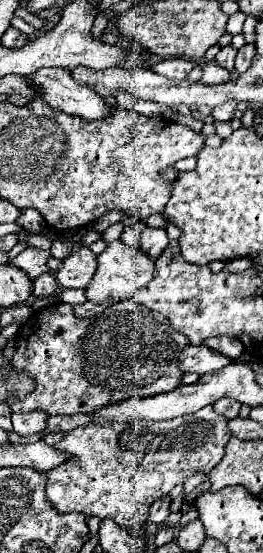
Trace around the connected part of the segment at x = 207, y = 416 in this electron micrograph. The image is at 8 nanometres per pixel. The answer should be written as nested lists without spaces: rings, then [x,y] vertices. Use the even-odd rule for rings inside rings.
[[[203,406],[193,414],[163,422],[141,420],[133,424],[89,424],[83,428],[75,428],[67,432],[65,438],[55,444],[55,448],[75,456],[77,464],[73,460],[73,464],[63,464],[61,468],[53,468],[53,472],[47,472],[47,498],[59,512],[81,512],[85,516],[111,518],[121,528],[139,530],[147,522],[149,508],[155,498],[169,494],[173,486],[183,484],[195,472],[209,474],[213,466],[223,458],[223,448],[231,438],[227,422],[229,420],[225,416],[219,416],[213,406]]]

